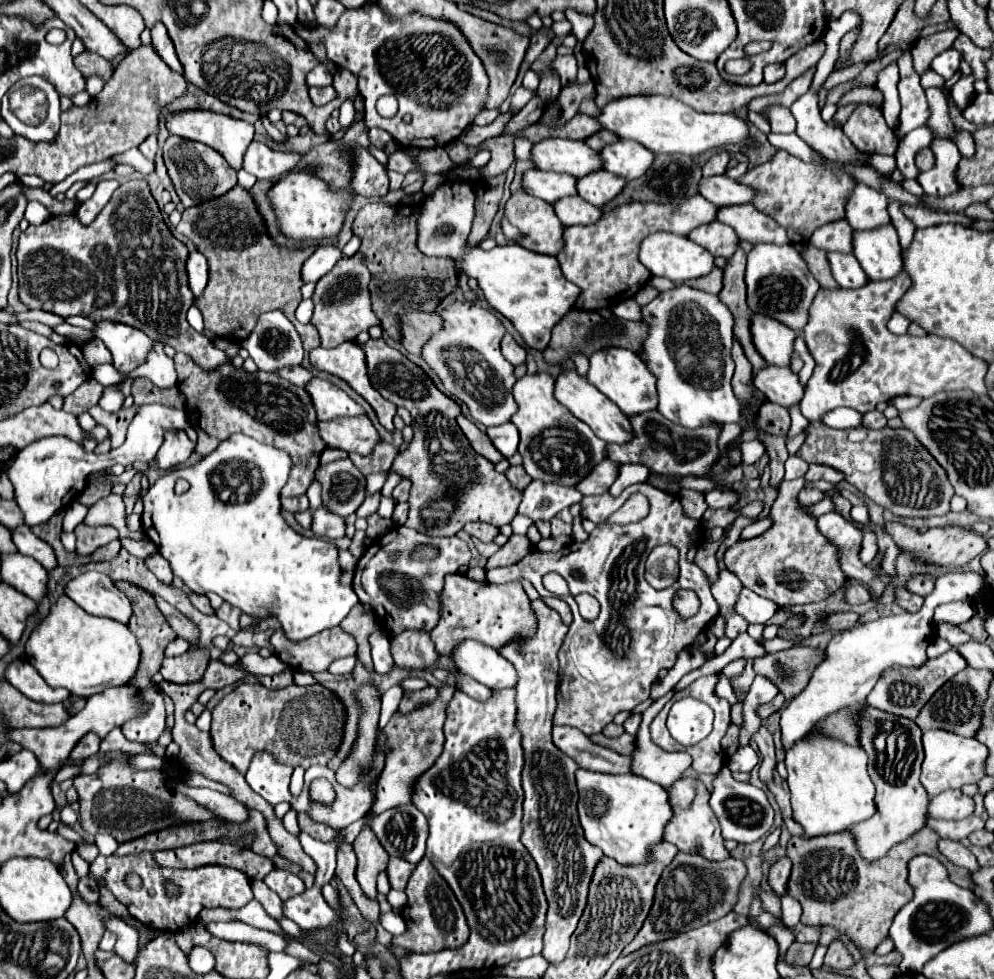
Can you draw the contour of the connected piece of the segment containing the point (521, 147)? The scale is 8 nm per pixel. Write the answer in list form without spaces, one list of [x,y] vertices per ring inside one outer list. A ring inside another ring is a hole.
[[[516,138],[516,158],[518,160],[532,160],[532,156],[530,156],[530,152],[532,152],[532,144],[526,144],[526,140],[524,138]]]

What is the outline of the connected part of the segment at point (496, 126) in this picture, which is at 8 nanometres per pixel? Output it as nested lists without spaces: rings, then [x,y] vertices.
[[[512,110],[500,114],[500,116],[498,116],[492,124],[488,124],[488,126],[476,126],[476,124],[474,124],[474,126],[470,126],[470,128],[460,136],[460,140],[469,146],[479,146],[487,138],[498,136],[498,134],[500,134],[500,122],[506,122],[506,120],[510,120],[510,118],[512,118]]]

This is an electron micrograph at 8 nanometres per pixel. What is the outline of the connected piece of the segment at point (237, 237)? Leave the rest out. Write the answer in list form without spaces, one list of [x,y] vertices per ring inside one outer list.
[[[236,186],[220,198],[184,210],[176,230],[190,238],[210,264],[208,288],[204,290],[204,296],[194,300],[204,316],[206,330],[210,330],[218,338],[242,342],[250,336],[262,312],[280,308],[296,326],[306,352],[320,346],[317,329],[312,324],[300,324],[294,316],[294,310],[302,300],[300,264],[314,252],[314,248],[288,250],[272,246],[266,228],[254,208],[254,202],[250,200],[250,194],[246,190]]]

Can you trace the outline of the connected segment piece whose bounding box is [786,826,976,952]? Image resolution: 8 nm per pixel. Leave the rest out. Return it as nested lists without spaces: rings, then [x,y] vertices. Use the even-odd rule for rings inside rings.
[[[928,826],[912,836],[906,842],[900,842],[888,850],[880,860],[868,862],[860,856],[856,846],[856,838],[850,832],[828,834],[816,838],[798,838],[792,836],[786,848],[788,858],[792,860],[792,872],[786,884],[786,894],[802,904],[802,924],[808,926],[834,926],[840,934],[848,936],[848,940],[860,950],[874,950],[882,940],[888,938],[888,928],[892,924],[892,916],[908,904],[912,898],[912,890],[906,882],[906,866],[908,860],[916,854],[936,856],[950,872],[950,880],[962,888],[976,888],[972,874],[964,868],[954,866],[940,850],[940,836]]]

